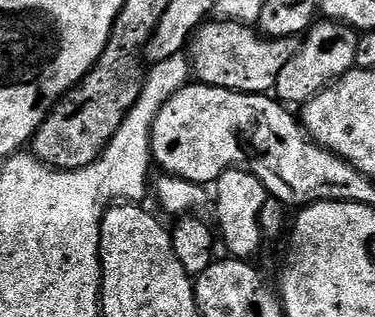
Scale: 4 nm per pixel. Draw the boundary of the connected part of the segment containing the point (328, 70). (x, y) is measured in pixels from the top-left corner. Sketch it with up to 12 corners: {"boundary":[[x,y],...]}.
{"boundary":[[316,21],[276,97],[303,106],[356,67],[356,31]]}

